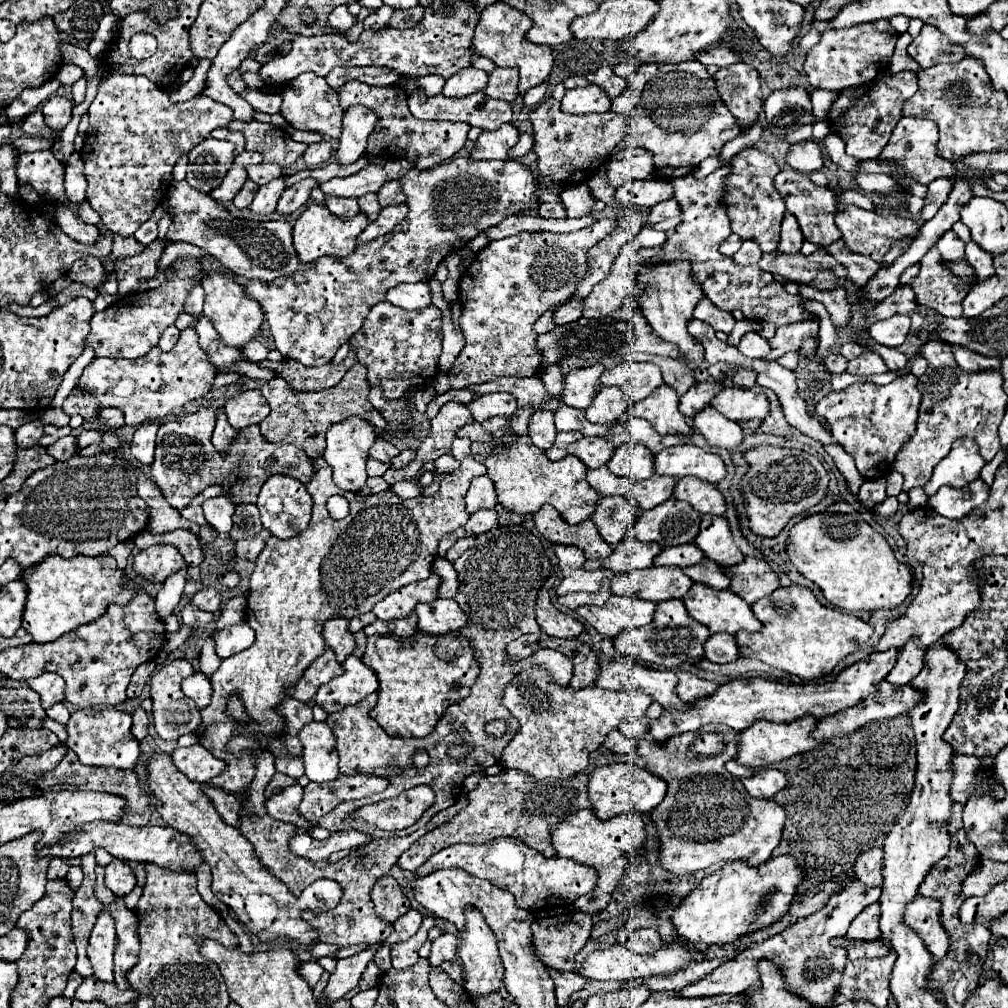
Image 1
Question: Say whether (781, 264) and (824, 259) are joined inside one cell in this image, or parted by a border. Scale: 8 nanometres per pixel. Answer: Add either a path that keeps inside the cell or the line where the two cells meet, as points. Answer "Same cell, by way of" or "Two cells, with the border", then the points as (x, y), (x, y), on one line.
Same cell, by way of (802, 262)

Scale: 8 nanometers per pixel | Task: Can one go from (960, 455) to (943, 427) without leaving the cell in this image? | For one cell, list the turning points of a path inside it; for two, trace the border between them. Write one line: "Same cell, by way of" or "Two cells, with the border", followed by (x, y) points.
Two cells, with the border (924, 488), (924, 485), (931, 479), (936, 465), (944, 457), (948, 456), (952, 445), (958, 439), (970, 438), (976, 441), (980, 455), (987, 462)

